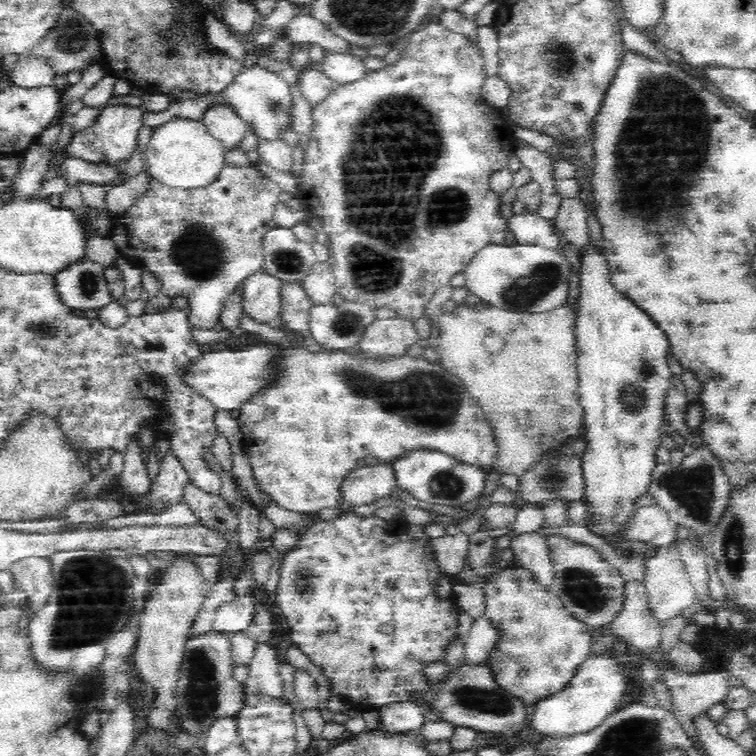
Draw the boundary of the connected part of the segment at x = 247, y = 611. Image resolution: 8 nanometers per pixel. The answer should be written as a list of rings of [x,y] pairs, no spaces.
[[[250,593],[241,598],[236,597],[228,603],[222,603],[214,611],[213,629],[230,634],[246,630],[255,618],[254,602],[256,602],[256,598]]]

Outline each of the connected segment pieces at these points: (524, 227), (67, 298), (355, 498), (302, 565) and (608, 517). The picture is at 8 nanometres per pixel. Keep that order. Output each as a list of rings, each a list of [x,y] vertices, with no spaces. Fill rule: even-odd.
[[[523,212],[508,219],[508,225],[518,243],[530,243],[543,248],[560,249],[562,238],[555,231],[552,222],[537,216],[536,213]]]
[[[84,258],[56,274],[54,287],[69,309],[99,310],[113,301],[104,272],[102,266]]]
[[[377,462],[375,466],[362,463],[344,479],[343,502],[352,507],[372,504],[388,494],[394,495],[397,488],[397,478],[391,462]]]
[[[346,513],[345,515],[334,518],[332,520],[320,520],[318,522],[312,522],[311,525],[309,525],[306,530],[302,531],[300,536],[296,536],[296,544],[292,544],[292,548],[288,548],[286,552],[284,552],[284,556],[281,557],[280,562],[280,579],[278,582],[278,587],[276,590],[276,602],[278,603],[278,606],[280,607],[280,610],[282,610],[282,614],[284,614],[284,618],[286,621],[288,621],[289,631],[290,631],[290,638],[291,642],[296,644],[298,648],[306,654],[306,656],[317,666],[319,666],[322,669],[322,672],[324,673],[324,676],[330,680],[330,684],[332,684],[332,690],[334,690],[335,695],[340,696],[341,698],[345,700],[350,700],[350,702],[354,702],[354,704],[362,704],[362,709],[367,708],[384,708],[387,707],[388,704],[396,704],[396,703],[407,703],[414,698],[414,696],[422,696],[425,695],[425,698],[427,696],[432,696],[434,692],[436,692],[436,687],[430,686],[430,682],[426,680],[426,674],[424,674],[424,668],[428,666],[428,664],[432,664],[432,662],[442,662],[444,658],[446,658],[446,648],[448,648],[448,644],[454,640],[457,628],[458,628],[458,613],[460,612],[459,605],[452,599],[450,600],[438,600],[436,598],[436,586],[437,580],[439,579],[439,576],[441,574],[440,572],[440,566],[438,565],[436,558],[434,558],[434,554],[432,554],[432,547],[428,545],[428,542],[424,540],[424,538],[406,538],[406,540],[398,540],[396,536],[402,536],[402,534],[396,534],[394,530],[392,530],[392,526],[390,526],[392,522],[384,522],[384,519],[381,519],[379,517],[376,517],[375,515],[372,515],[370,517],[362,517],[357,516],[353,513]]]
[[[592,241],[585,242],[580,250],[580,258],[582,266],[580,266],[580,296],[576,302],[576,312],[572,309],[574,324],[573,324],[573,346],[576,347],[576,366],[579,376],[579,397],[580,404],[584,407],[585,421],[580,436],[587,441],[587,448],[583,452],[583,466],[584,479],[586,483],[584,502],[589,507],[590,517],[595,517],[598,520],[598,526],[592,528],[593,533],[602,535],[605,539],[605,534],[611,535],[616,529],[620,528],[620,524],[624,524],[624,520],[628,520],[628,514],[635,508],[635,500],[641,496],[645,496],[648,490],[648,482],[650,482],[651,475],[656,464],[656,451],[661,443],[661,430],[664,421],[664,398],[668,392],[672,372],[670,371],[670,364],[668,364],[668,355],[671,355],[670,341],[666,334],[662,332],[656,322],[648,316],[639,305],[634,304],[624,293],[618,292],[612,284],[611,274],[609,271],[609,263],[606,259],[604,250],[600,252],[596,244]]]

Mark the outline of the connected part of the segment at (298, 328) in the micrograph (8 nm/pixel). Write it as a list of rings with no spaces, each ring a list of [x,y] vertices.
[[[299,281],[280,284],[280,304],[283,323],[298,334],[308,329],[310,309],[313,307],[308,302],[308,295],[304,292]]]

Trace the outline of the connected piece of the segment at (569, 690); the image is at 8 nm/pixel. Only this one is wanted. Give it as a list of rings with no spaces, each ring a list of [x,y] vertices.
[[[610,650],[604,654],[592,652],[591,656],[578,666],[564,689],[534,704],[534,714],[529,724],[543,739],[591,732],[599,728],[606,718],[620,710],[629,682],[622,662],[611,656]]]

